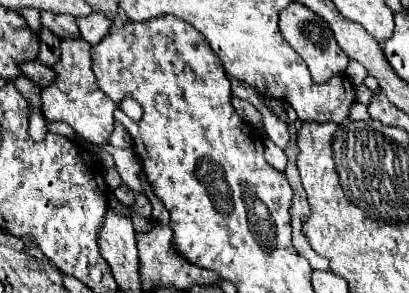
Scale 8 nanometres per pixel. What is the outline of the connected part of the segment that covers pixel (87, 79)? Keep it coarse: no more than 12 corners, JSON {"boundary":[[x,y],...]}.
{"boundary":[[83,38],[61,42],[43,116],[109,144],[117,106],[93,80]]}

